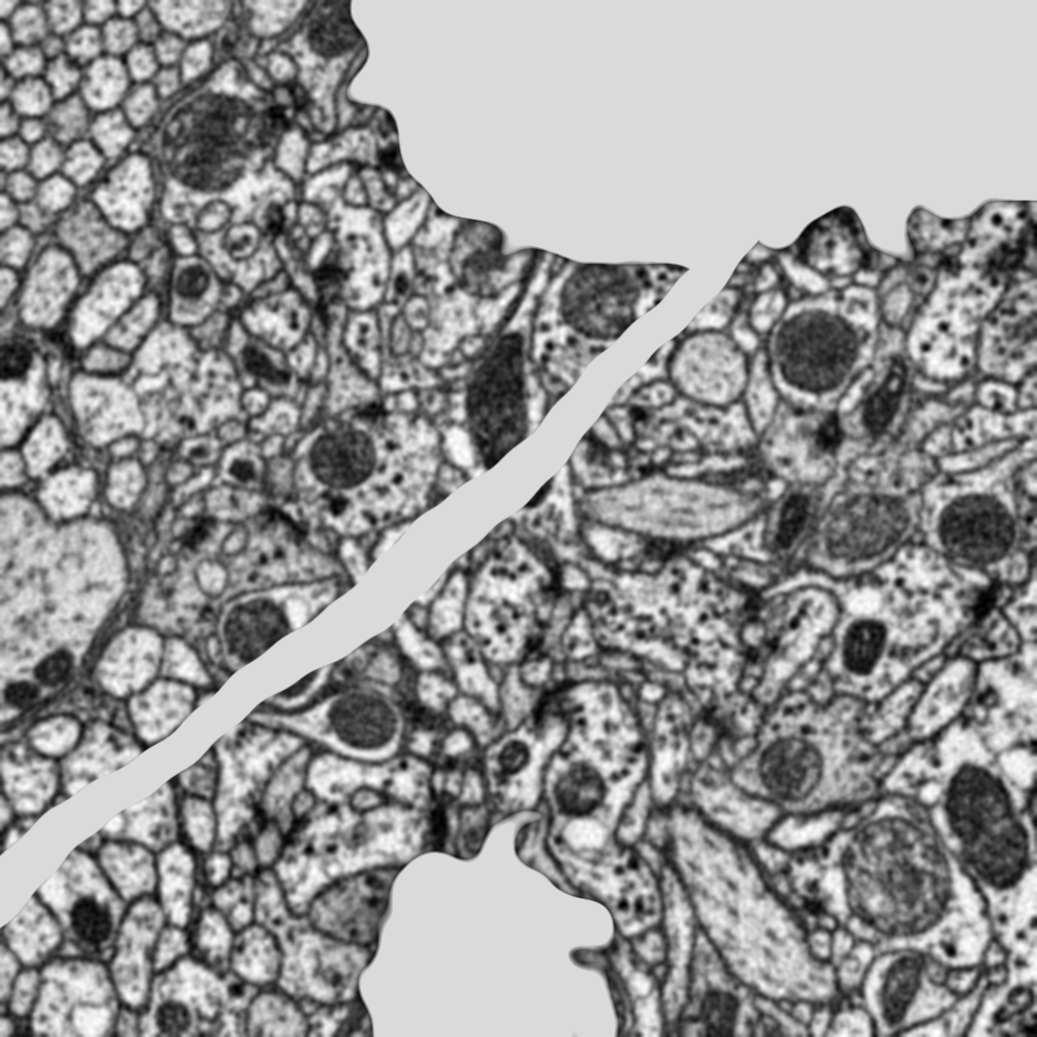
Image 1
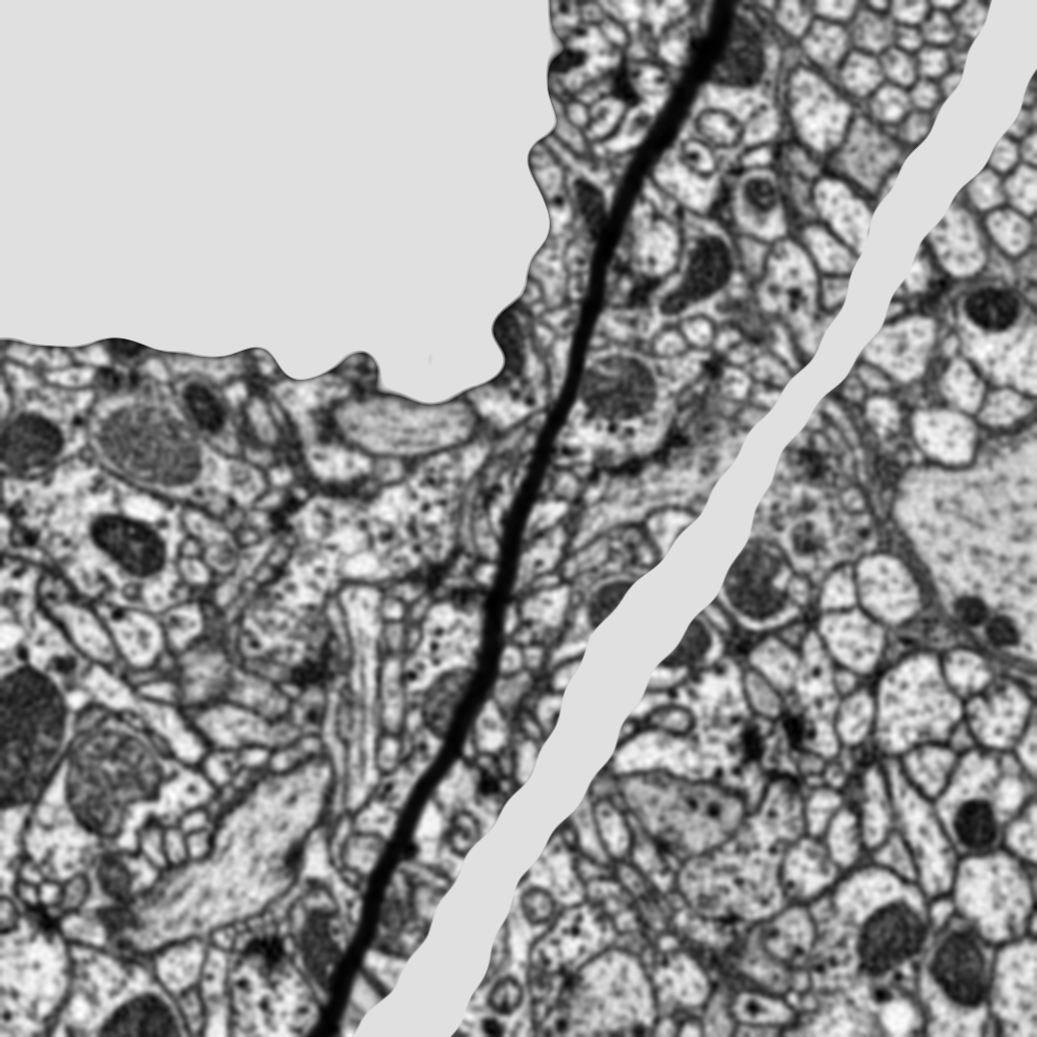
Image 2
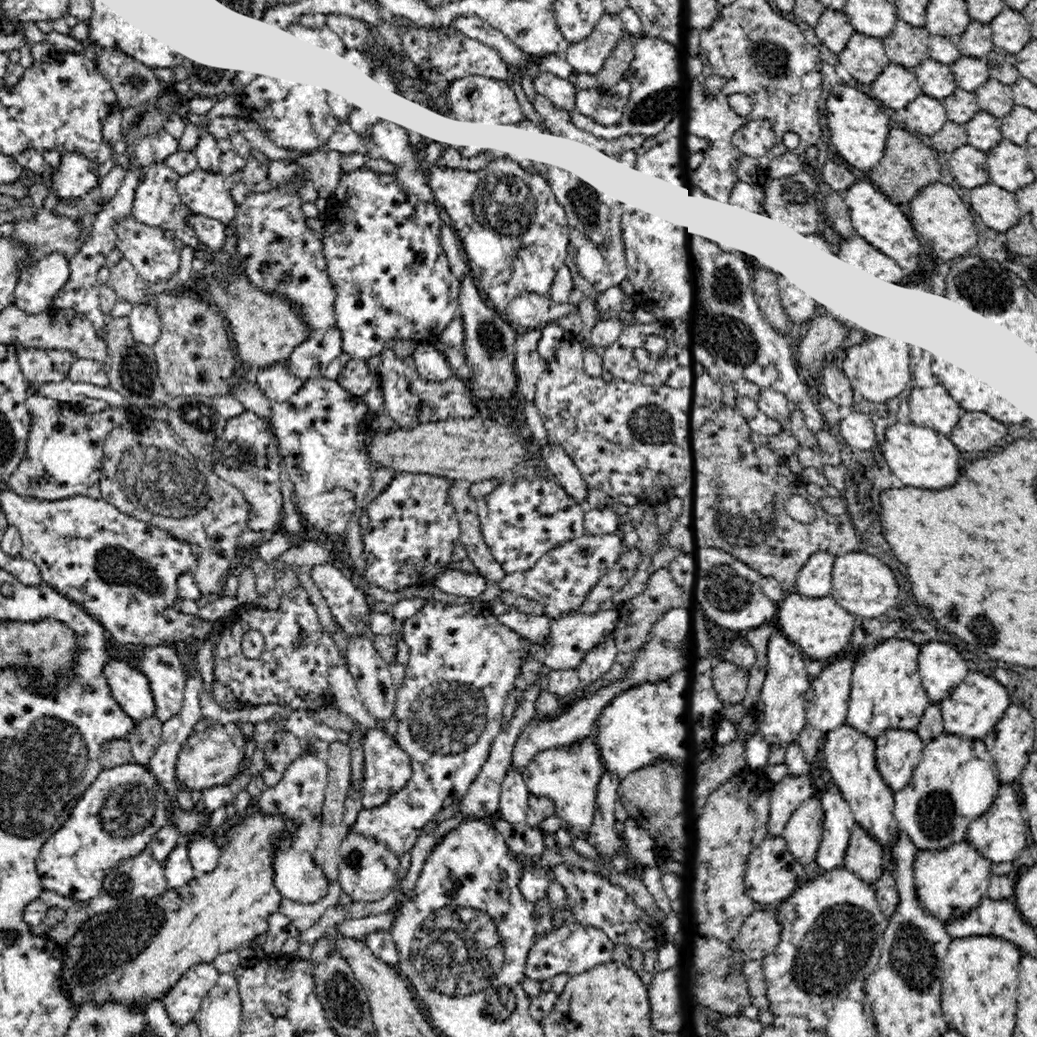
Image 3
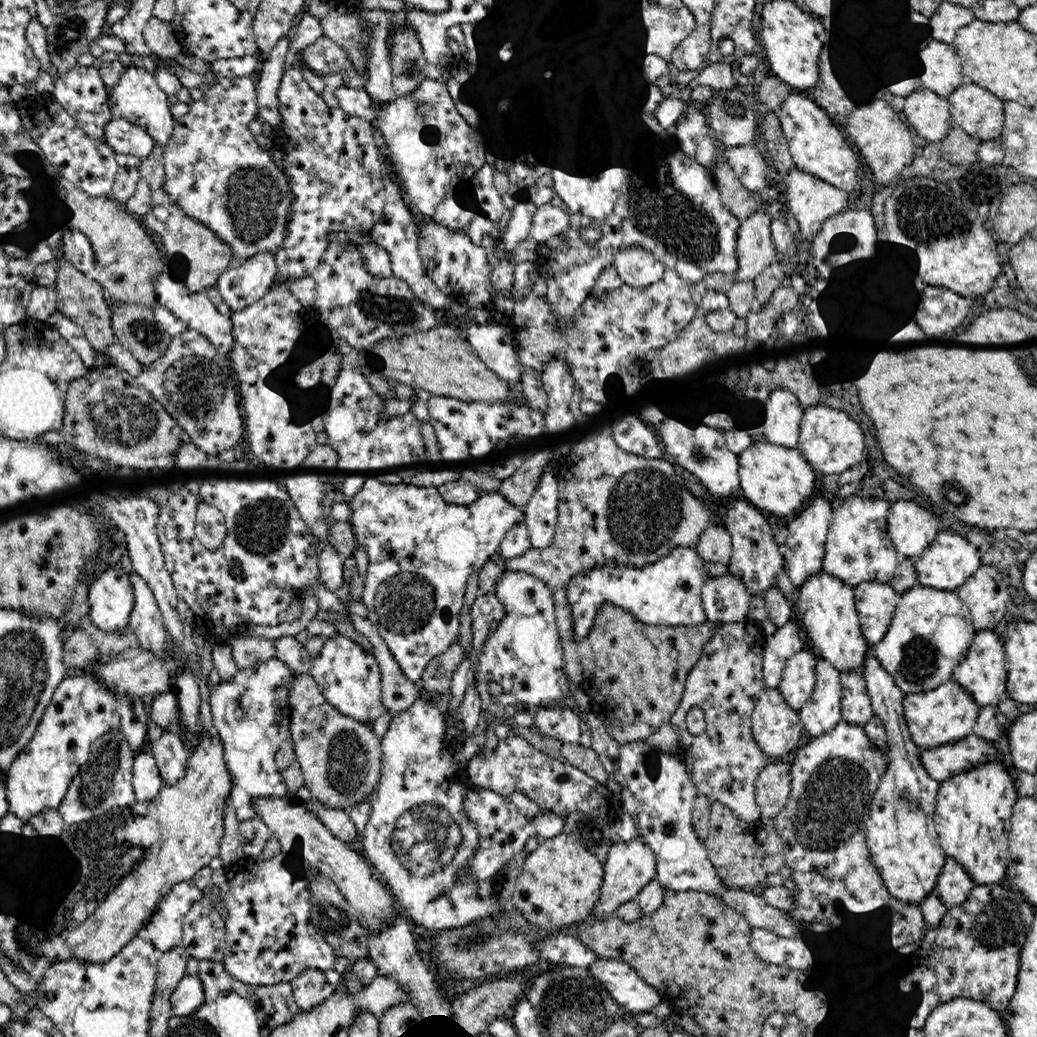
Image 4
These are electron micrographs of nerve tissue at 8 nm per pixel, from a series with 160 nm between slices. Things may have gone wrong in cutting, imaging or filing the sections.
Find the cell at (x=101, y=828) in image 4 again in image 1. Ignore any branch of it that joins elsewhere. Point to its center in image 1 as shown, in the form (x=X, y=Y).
(x=761, y=942)

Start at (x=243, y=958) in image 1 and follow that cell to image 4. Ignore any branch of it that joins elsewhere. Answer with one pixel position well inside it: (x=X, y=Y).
(x=778, y=728)

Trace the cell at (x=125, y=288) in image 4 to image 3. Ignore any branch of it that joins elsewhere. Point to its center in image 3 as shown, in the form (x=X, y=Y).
(x=193, y=357)

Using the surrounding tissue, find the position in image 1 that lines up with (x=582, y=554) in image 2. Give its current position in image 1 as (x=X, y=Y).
(x=403, y=669)

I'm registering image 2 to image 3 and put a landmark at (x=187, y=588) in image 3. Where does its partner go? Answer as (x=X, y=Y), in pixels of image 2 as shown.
(x=176, y=553)

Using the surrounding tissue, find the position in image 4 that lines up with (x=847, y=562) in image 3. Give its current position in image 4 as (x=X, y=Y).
(x=809, y=419)

